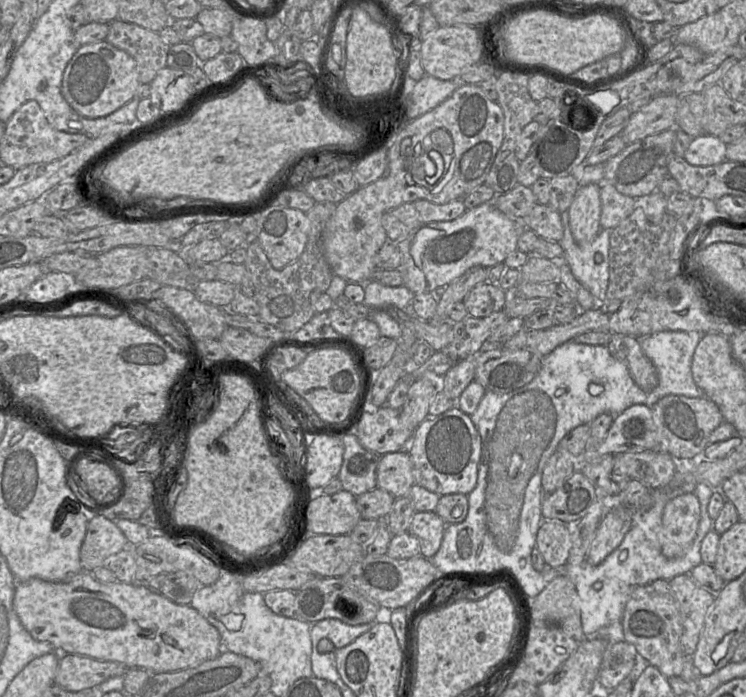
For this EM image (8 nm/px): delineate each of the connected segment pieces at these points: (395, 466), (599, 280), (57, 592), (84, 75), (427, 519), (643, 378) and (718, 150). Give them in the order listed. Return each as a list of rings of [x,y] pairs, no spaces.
[[[406,450],[387,453],[380,457],[377,466],[377,487],[395,498],[408,495],[415,484],[412,462]]]
[[[568,211],[560,213],[564,235],[559,244],[564,250],[564,259],[575,278],[598,300],[606,299],[609,284],[609,247],[612,229],[601,229],[597,237],[587,245],[578,245],[571,233]]]
[[[80,571],[67,581],[48,582],[39,578],[32,578],[24,582],[17,582],[13,598],[13,608],[23,627],[37,641],[50,642],[56,652],[87,656],[100,661],[114,661],[125,664],[128,668],[141,668],[150,673],[174,672],[195,667],[207,660],[215,659],[223,651],[221,637],[218,630],[212,626],[198,611],[190,605],[177,605],[159,593],[154,593],[147,587],[125,584],[121,582],[102,583],[88,571]]]
[[[107,41],[82,45],[66,66],[61,93],[69,105],[87,118],[107,116],[130,100],[139,86],[135,60]]]
[[[435,511],[415,512],[408,532],[419,540],[421,555],[431,559],[441,546],[445,527]]]
[[[622,336],[627,348],[626,363],[636,385],[645,392],[651,392],[658,385],[655,366],[644,354],[640,340],[633,336]]]
[[[702,134],[692,138],[683,158],[694,166],[711,166],[726,160],[726,147],[719,137]]]

